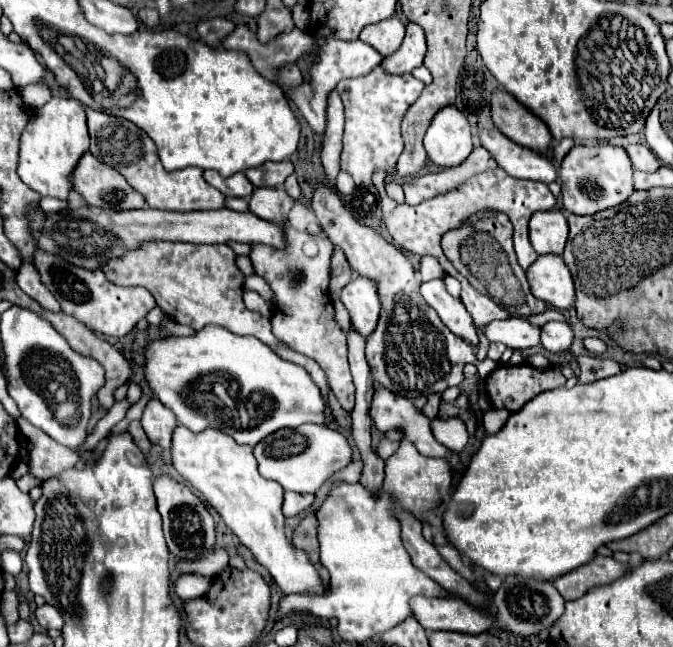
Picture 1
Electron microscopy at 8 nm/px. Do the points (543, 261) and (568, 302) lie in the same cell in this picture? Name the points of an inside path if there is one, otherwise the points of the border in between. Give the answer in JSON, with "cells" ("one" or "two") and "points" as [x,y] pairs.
{"cells":"one","points":[[559,288]]}

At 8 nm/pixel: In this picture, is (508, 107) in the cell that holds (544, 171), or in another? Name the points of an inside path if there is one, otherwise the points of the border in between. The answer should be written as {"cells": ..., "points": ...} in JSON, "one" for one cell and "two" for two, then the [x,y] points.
{"cells":"two","points":[[494,126],[504,136],[516,141],[520,146],[544,155]]}

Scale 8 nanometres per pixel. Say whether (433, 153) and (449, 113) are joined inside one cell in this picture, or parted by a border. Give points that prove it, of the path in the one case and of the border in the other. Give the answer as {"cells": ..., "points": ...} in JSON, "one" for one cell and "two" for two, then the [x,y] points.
{"cells":"one","points":[[438,133]]}

